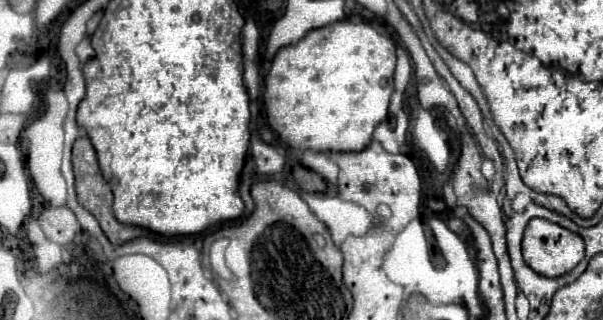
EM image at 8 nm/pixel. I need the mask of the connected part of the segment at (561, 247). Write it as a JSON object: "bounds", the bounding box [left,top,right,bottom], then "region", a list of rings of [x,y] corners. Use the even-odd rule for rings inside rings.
{"bounds":[523,217,585,277],"region":[[[539,217],[527,223],[525,237],[523,237],[523,257],[525,257],[525,263],[539,275],[545,275],[545,277],[565,275],[583,259],[583,255],[585,255],[585,241],[581,235]]]}

